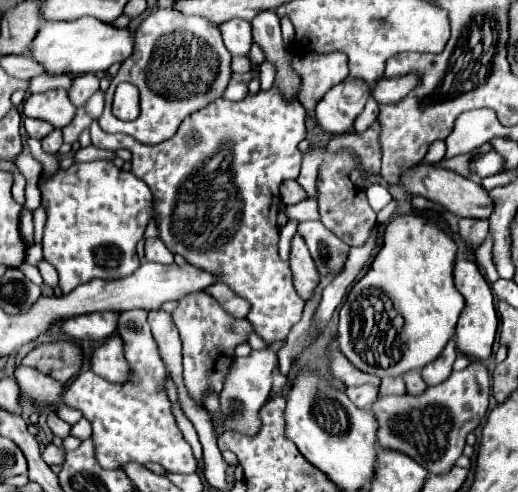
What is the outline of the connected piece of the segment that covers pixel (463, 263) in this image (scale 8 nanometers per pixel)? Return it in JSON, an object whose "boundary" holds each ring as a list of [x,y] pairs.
{"boundary":[[[457,258],[453,270],[455,270],[455,274],[453,274],[455,286],[465,298],[465,308],[463,308],[459,322],[457,322],[457,338],[455,338],[457,348],[461,354],[465,354],[469,358],[485,360],[491,356],[491,346],[495,342],[495,332],[497,332],[497,314],[495,314],[491,286],[487,284],[487,280],[483,278],[483,274],[479,272],[479,268],[473,260]]]}

